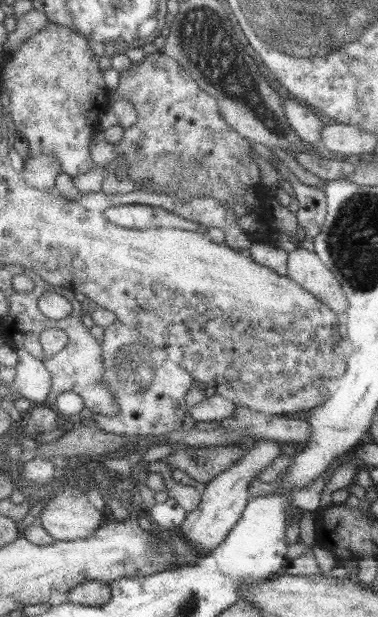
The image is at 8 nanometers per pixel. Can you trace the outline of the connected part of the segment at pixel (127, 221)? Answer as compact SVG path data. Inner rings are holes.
M131 203L116 207L109 207L102 212L104 217L115 226L145 230L149 228L180 228L191 232L205 233L206 228L199 223L185 220L176 214L167 212L163 208L132 205Z

